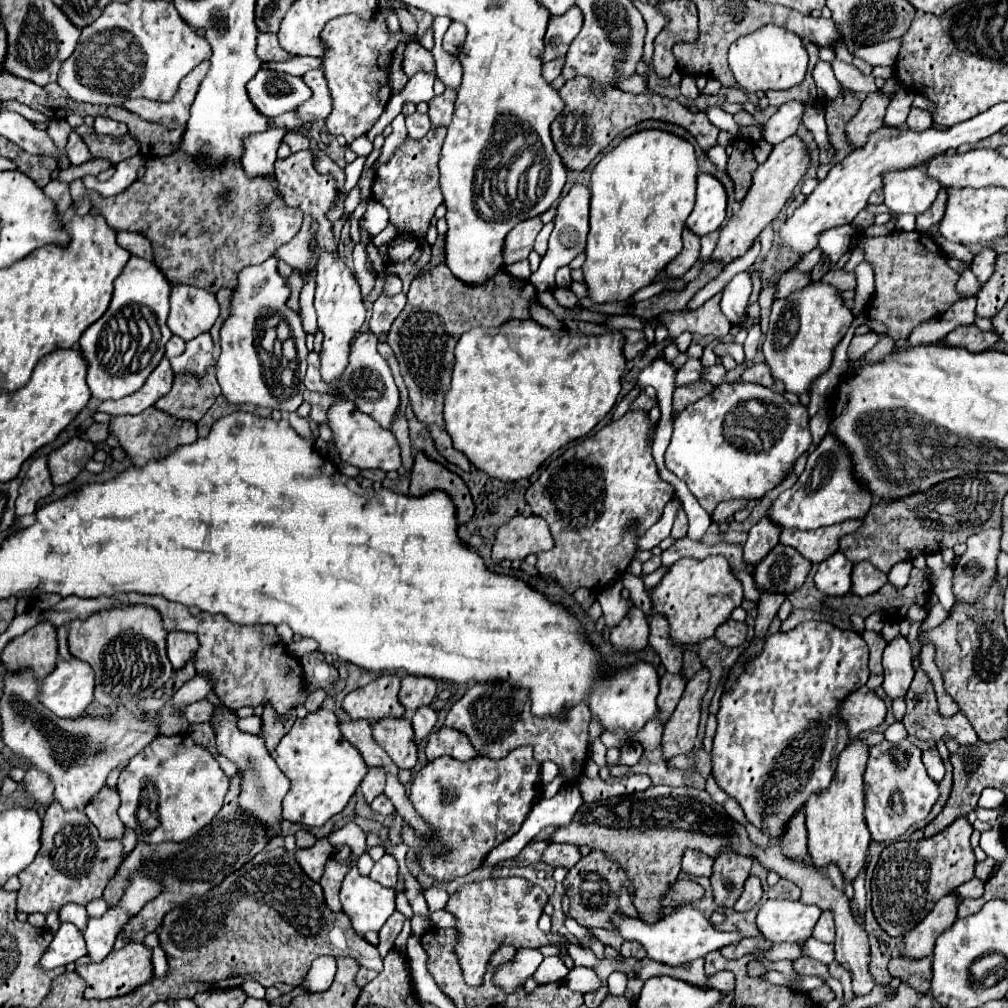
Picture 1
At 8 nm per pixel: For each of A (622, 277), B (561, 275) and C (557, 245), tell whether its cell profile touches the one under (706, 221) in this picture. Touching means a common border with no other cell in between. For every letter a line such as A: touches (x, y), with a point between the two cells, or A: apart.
A: touches (694, 199)
B: apart
C: apart

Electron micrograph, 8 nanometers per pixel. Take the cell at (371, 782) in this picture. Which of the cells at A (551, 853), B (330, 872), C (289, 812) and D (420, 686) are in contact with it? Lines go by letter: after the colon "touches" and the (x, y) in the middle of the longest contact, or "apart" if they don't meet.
A: apart
B: apart
C: touches (362, 779)
D: apart

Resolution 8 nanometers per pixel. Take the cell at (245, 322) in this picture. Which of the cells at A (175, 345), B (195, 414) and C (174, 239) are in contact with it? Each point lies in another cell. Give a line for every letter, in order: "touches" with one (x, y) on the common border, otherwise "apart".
A: apart
B: touches (217, 380)
C: touches (250, 265)

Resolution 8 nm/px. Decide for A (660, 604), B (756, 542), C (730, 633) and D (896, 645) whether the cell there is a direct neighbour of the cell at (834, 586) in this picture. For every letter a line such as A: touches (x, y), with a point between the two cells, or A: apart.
A: apart
B: apart
C: apart
D: apart

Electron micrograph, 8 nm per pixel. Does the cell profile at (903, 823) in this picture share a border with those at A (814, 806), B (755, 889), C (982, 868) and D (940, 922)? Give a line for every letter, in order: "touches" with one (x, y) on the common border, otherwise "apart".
A: touches (864, 796)
B: apart
C: apart
D: apart

